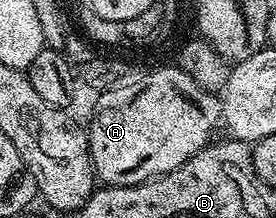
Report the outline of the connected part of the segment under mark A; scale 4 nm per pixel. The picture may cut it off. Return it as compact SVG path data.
M172 64L151 70L145 78L102 90L91 129L89 125L86 130L96 178L104 186L140 185L181 167L207 146L216 136L215 128L220 128L223 107L213 93Z

